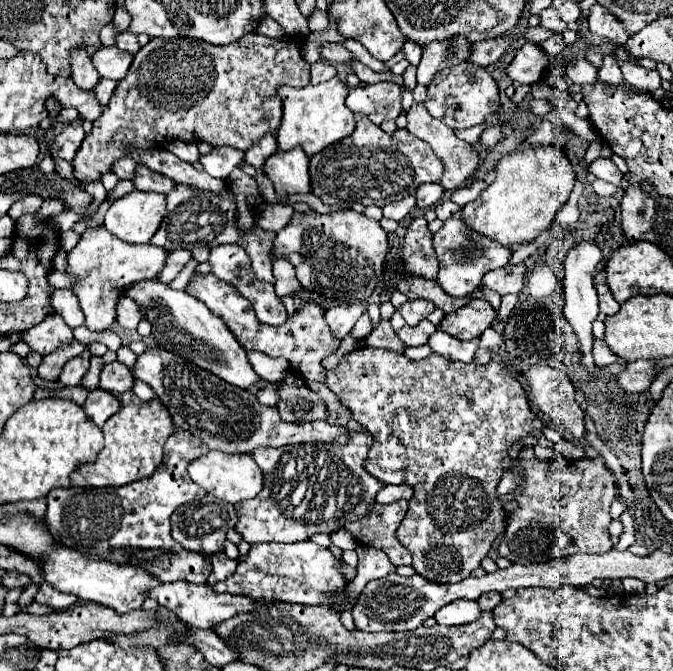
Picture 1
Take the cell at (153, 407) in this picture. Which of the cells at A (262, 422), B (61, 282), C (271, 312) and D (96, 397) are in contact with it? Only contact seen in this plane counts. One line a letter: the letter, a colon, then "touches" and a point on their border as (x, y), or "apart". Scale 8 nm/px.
A: touches (167, 410)
B: apart
C: apart
D: touches (114, 412)

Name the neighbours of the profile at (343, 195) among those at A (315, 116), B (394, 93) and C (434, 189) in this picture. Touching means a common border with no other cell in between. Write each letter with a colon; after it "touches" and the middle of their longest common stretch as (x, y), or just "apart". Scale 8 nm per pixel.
A: touches (338, 140)
B: touches (368, 118)
C: touches (425, 182)

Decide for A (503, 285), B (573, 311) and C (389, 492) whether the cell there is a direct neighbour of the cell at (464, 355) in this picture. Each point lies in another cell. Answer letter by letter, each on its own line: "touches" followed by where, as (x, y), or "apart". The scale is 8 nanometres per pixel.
A: apart
B: apart
C: apart

